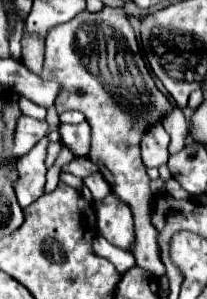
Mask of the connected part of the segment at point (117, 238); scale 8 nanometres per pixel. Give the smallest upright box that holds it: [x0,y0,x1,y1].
[95,193,133,249]

